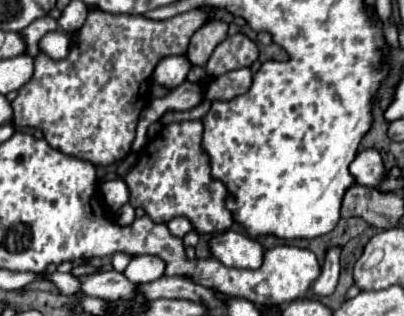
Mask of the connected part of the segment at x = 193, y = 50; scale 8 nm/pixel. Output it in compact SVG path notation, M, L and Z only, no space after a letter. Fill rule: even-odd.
M209 22L207 26L199 28L189 44L187 58L193 66L205 66L209 56L213 54L215 46L227 38L227 24L225 22Z

